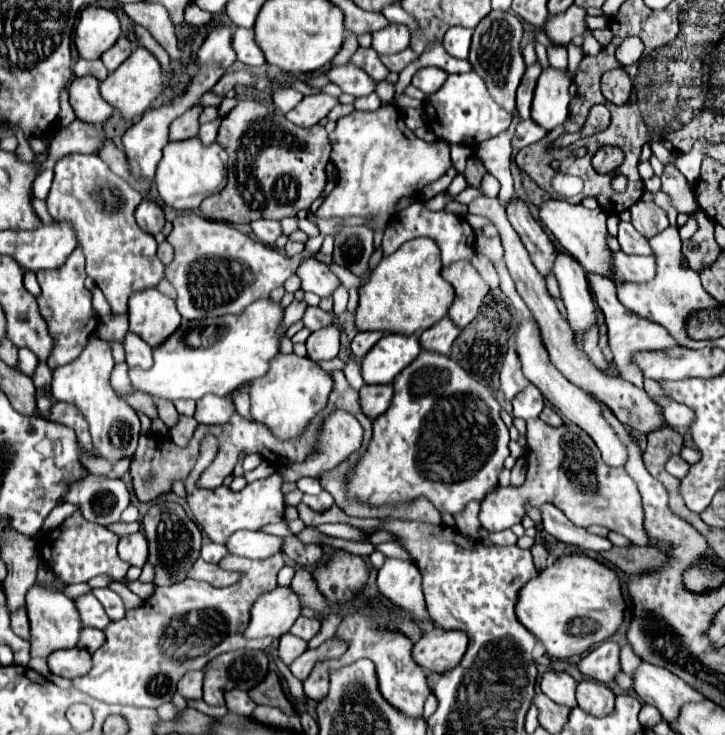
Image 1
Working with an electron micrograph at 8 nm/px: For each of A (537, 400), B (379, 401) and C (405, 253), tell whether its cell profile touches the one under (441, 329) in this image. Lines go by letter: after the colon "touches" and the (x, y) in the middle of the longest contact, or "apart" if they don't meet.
A: apart
B: apart
C: touches (433, 324)

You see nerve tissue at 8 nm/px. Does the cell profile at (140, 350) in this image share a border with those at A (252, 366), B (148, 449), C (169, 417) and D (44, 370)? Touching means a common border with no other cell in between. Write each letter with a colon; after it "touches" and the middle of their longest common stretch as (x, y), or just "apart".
A: touches (144, 367)
B: apart
C: apart
D: apart

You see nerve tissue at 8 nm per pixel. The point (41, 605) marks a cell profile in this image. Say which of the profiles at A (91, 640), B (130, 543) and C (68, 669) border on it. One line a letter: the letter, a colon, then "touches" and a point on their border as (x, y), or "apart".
A: touches (79, 635)
B: apart
C: touches (61, 648)

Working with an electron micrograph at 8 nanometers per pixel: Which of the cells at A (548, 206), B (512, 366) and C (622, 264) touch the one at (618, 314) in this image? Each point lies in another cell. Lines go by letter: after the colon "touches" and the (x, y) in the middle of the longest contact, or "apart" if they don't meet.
A: touches (597, 273)
B: apart
C: touches (613, 279)

